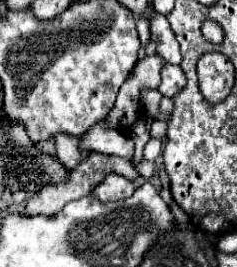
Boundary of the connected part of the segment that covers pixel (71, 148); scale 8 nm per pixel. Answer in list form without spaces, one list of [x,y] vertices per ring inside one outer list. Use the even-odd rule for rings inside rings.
[[[59,135],[59,139],[55,141],[55,147],[57,147],[57,155],[61,163],[65,163],[67,169],[75,167],[79,159],[85,159],[89,155],[87,151],[79,149],[79,137],[71,139],[71,135]]]

